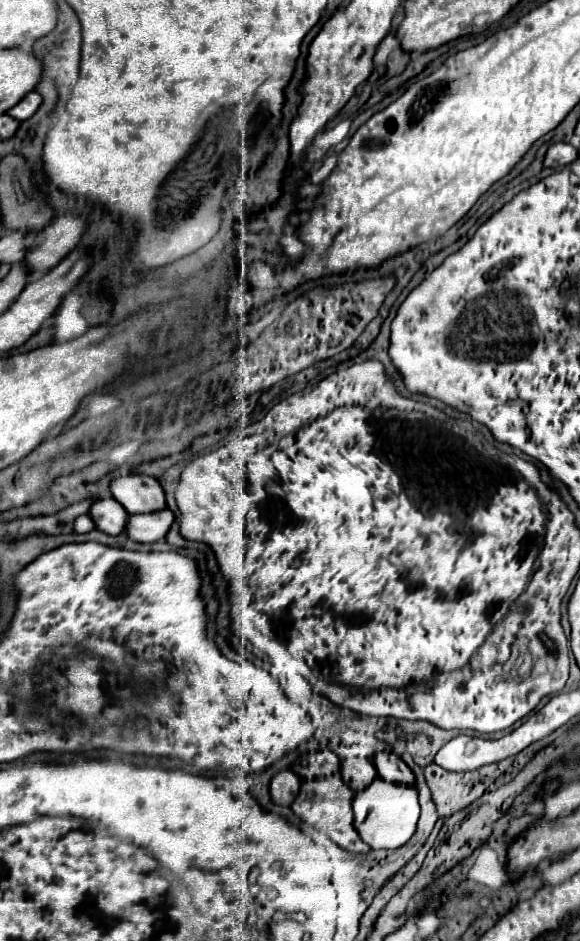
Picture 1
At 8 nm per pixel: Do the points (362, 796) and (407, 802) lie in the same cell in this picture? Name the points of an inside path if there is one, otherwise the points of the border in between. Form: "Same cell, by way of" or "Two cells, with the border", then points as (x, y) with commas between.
Same cell, by way of (385, 802)

